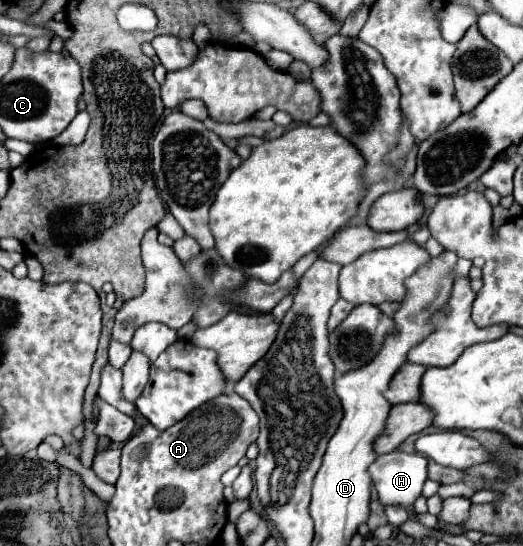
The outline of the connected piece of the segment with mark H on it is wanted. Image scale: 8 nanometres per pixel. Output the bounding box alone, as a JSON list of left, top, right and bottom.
[370,451,426,505]

